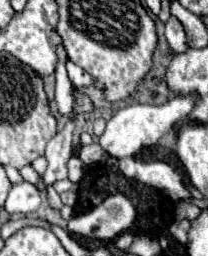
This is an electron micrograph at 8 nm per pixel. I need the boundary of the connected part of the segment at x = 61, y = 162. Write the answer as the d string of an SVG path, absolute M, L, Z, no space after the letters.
M65 126L61 132L57 132L46 146L45 156L48 162L47 170L43 174L45 186L55 184L57 180L67 178L67 162L73 156L71 126Z

